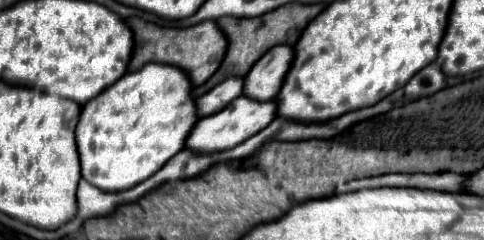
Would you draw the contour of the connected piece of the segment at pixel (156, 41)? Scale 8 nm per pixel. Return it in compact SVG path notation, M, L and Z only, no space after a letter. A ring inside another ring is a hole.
M136 17L126 19L126 23L134 33L134 47L132 47L128 71L138 71L146 63L152 63L152 61L166 63L166 65L174 65L174 67L182 69L188 75L192 87L198 87L212 77L212 73L218 69L218 65L226 53L226 39L214 21L204 21L204 23L198 23L188 29L162 29L158 25L146 23Z

